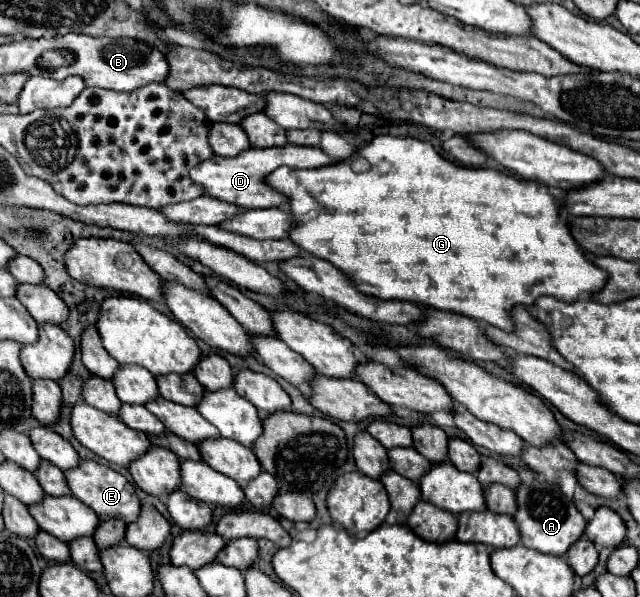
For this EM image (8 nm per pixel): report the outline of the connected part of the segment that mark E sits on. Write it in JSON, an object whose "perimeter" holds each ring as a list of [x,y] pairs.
{"perimeter":[[[80,460],[76,468],[66,470],[64,478],[68,480],[68,488],[72,492],[72,496],[76,496],[80,502],[84,502],[86,506],[90,506],[98,518],[108,520],[108,518],[120,518],[124,522],[134,522],[140,514],[140,500],[134,492],[134,486],[118,472],[114,472],[112,468],[98,464],[94,460]]]}

